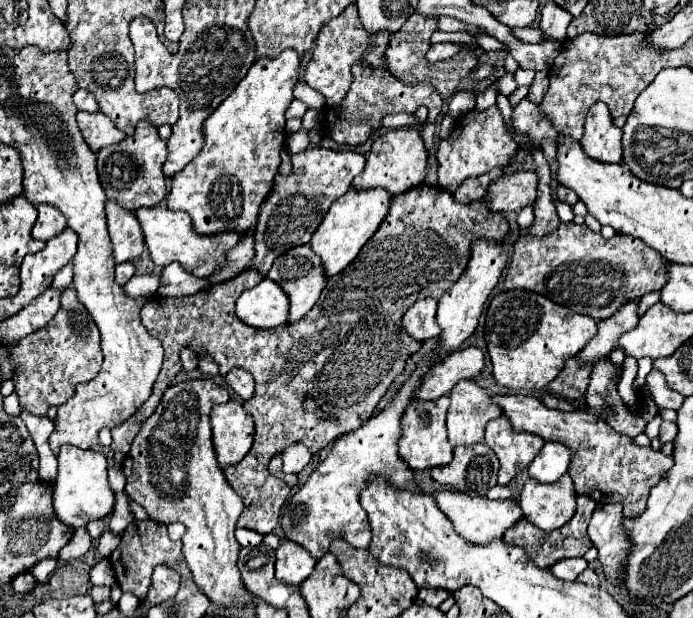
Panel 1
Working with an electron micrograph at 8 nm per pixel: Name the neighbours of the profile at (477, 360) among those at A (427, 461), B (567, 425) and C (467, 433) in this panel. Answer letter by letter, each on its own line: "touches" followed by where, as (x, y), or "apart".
A: touches (432, 400)
B: apart
C: touches (461, 380)

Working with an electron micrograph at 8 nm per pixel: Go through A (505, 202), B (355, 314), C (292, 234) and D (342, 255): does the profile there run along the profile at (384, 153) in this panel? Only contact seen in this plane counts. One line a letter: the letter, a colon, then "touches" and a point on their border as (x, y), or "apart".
A: apart
B: touches (406, 190)
C: touches (359, 173)
D: touches (373, 188)

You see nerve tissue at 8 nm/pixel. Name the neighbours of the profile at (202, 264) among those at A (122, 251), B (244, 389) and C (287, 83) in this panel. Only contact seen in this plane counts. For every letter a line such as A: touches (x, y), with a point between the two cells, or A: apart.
A: touches (140, 227)
B: apart
C: touches (193, 227)

